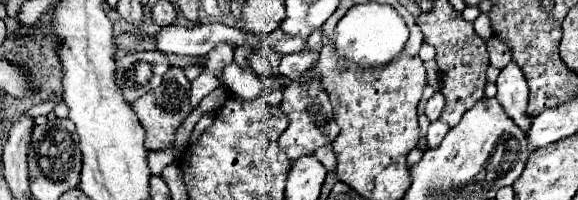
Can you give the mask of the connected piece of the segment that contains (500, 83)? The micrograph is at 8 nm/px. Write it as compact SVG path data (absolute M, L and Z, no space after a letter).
M510 62L500 72L496 86L498 86L498 94L496 94L498 102L504 106L508 116L516 122L516 126L522 132L528 132L528 126L532 126L532 118L526 114L530 90L528 90L526 78L516 62Z

